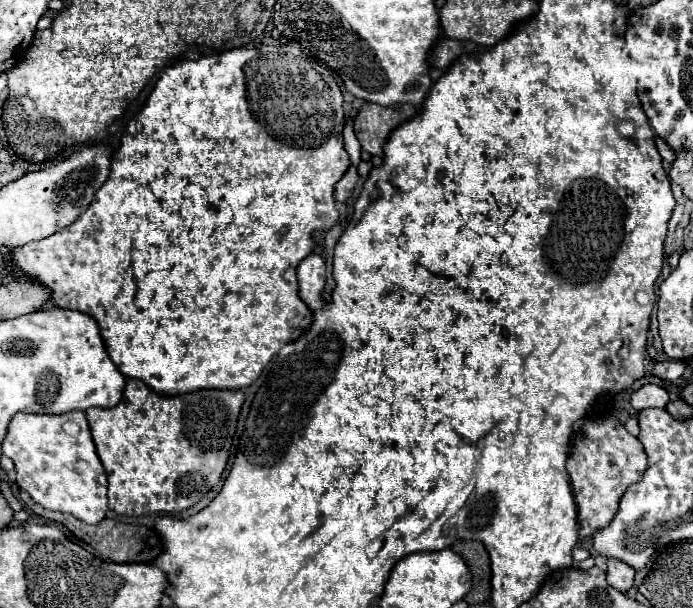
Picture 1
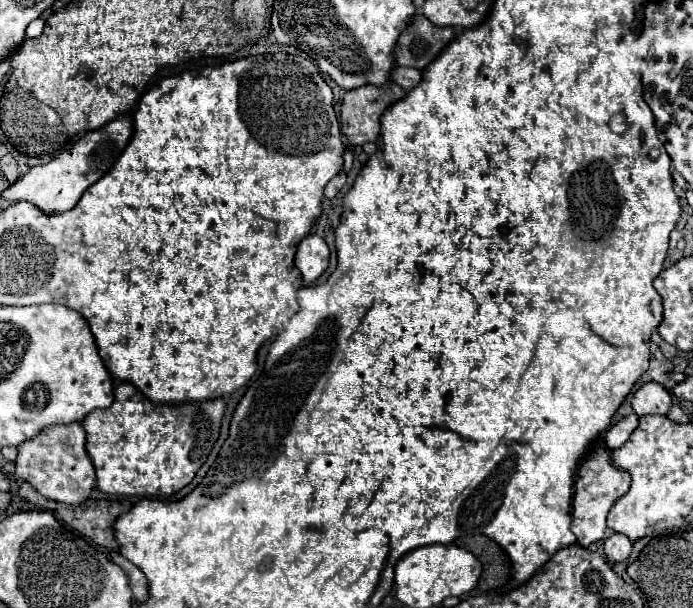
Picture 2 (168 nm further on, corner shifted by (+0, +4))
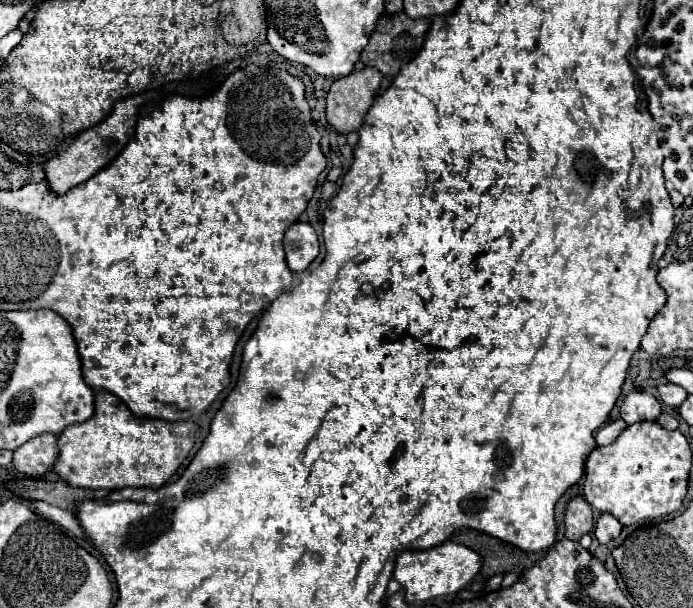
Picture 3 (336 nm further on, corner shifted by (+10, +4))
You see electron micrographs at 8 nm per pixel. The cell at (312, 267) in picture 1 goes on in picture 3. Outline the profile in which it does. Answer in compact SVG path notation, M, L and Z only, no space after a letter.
M297 222L285 232L285 254L287 266L293 272L303 272L319 254L319 240L311 224Z

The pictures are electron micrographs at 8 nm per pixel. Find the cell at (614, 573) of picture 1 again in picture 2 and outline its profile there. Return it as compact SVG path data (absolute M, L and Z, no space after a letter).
M613 532L613 534L605 540L605 554L607 554L607 560L609 560L609 562L627 560L629 554L631 554L631 548L633 548L633 542L631 542L627 536L617 534L617 532Z

